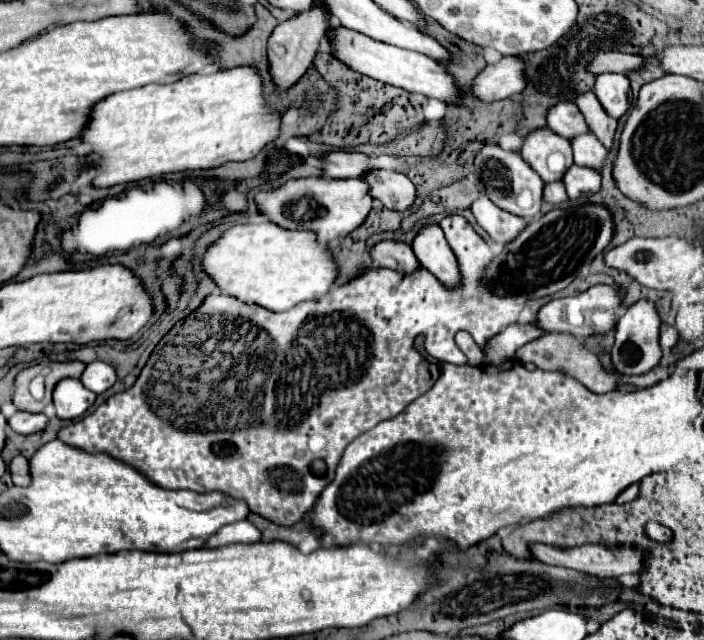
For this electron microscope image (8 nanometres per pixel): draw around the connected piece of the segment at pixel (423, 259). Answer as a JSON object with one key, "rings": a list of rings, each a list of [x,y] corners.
{"rings":[[[440,226],[422,228],[414,238],[412,250],[418,262],[432,272],[446,288],[456,290],[462,284],[462,274],[458,270],[458,260],[450,250]]]}

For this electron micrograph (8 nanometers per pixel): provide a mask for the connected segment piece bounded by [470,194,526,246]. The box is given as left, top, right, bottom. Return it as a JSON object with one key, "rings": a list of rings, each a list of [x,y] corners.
{"rings":[[[484,194],[472,204],[470,210],[476,216],[476,222],[488,232],[488,236],[502,246],[506,246],[506,242],[514,240],[526,226],[524,218],[500,210]]]}

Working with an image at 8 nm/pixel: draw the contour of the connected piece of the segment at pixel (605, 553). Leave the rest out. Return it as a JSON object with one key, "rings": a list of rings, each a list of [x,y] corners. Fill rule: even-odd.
{"rings":[[[530,544],[530,552],[534,558],[546,562],[546,564],[556,564],[556,566],[568,566],[580,572],[588,572],[600,578],[606,576],[622,576],[622,574],[638,574],[642,570],[642,550],[634,550],[634,546],[602,546],[598,544],[586,544],[586,546],[574,546],[574,548],[556,548],[550,544]]]}

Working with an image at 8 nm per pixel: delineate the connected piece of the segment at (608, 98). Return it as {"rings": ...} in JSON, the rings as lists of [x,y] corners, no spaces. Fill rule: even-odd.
{"rings":[[[600,74],[594,94],[614,120],[620,120],[630,106],[630,82],[624,74]]]}

